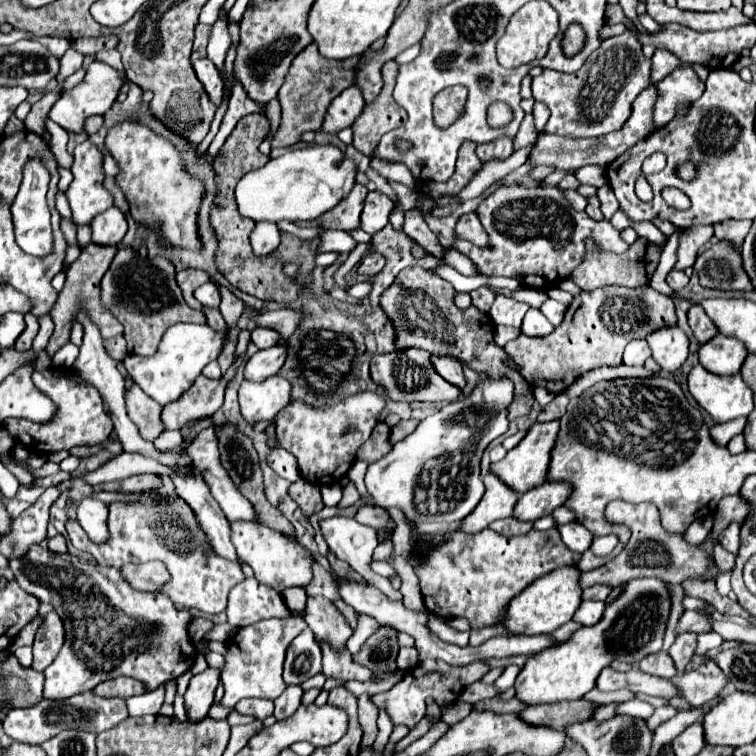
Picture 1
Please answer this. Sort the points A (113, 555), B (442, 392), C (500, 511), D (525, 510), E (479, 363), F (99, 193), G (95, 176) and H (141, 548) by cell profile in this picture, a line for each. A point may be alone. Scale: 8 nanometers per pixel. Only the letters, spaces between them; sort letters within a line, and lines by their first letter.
A H
B
C
D
E
F G

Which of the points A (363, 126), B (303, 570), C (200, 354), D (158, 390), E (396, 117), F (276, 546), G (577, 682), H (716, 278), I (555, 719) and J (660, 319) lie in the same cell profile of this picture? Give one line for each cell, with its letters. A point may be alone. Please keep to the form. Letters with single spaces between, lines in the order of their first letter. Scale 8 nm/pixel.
A E
B F
C D
G
H
I
J

